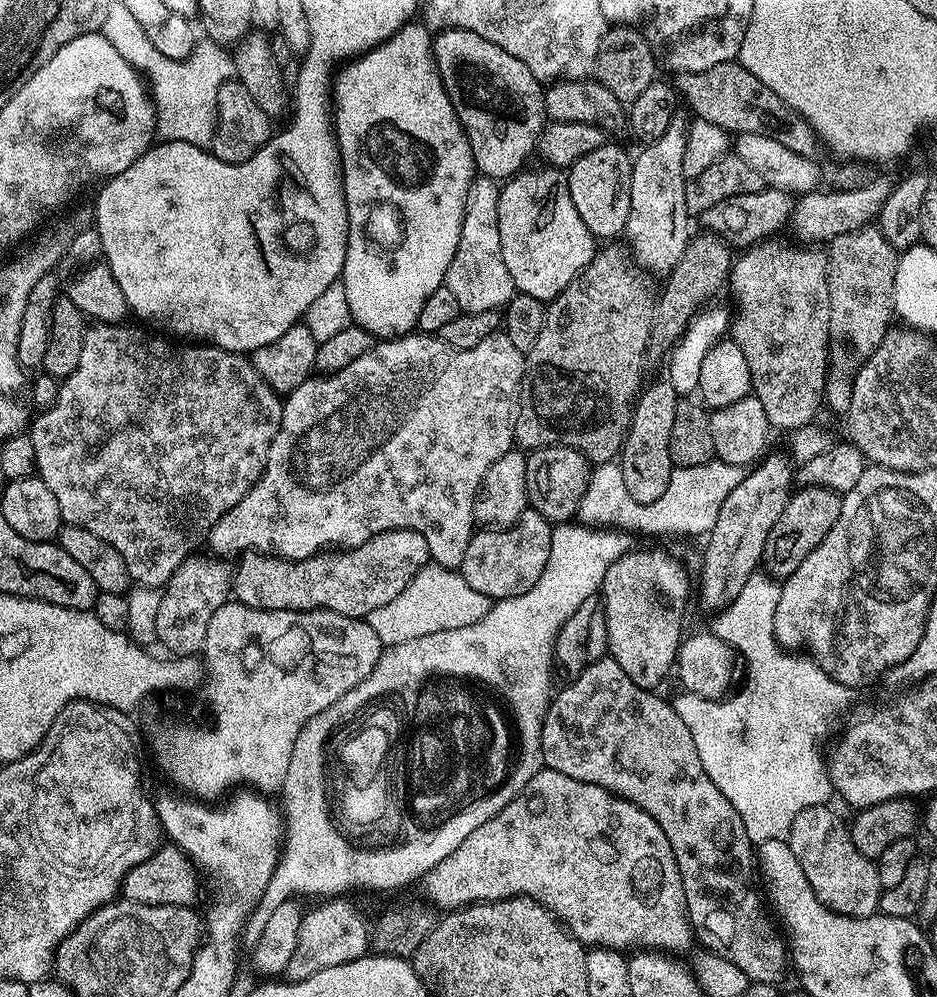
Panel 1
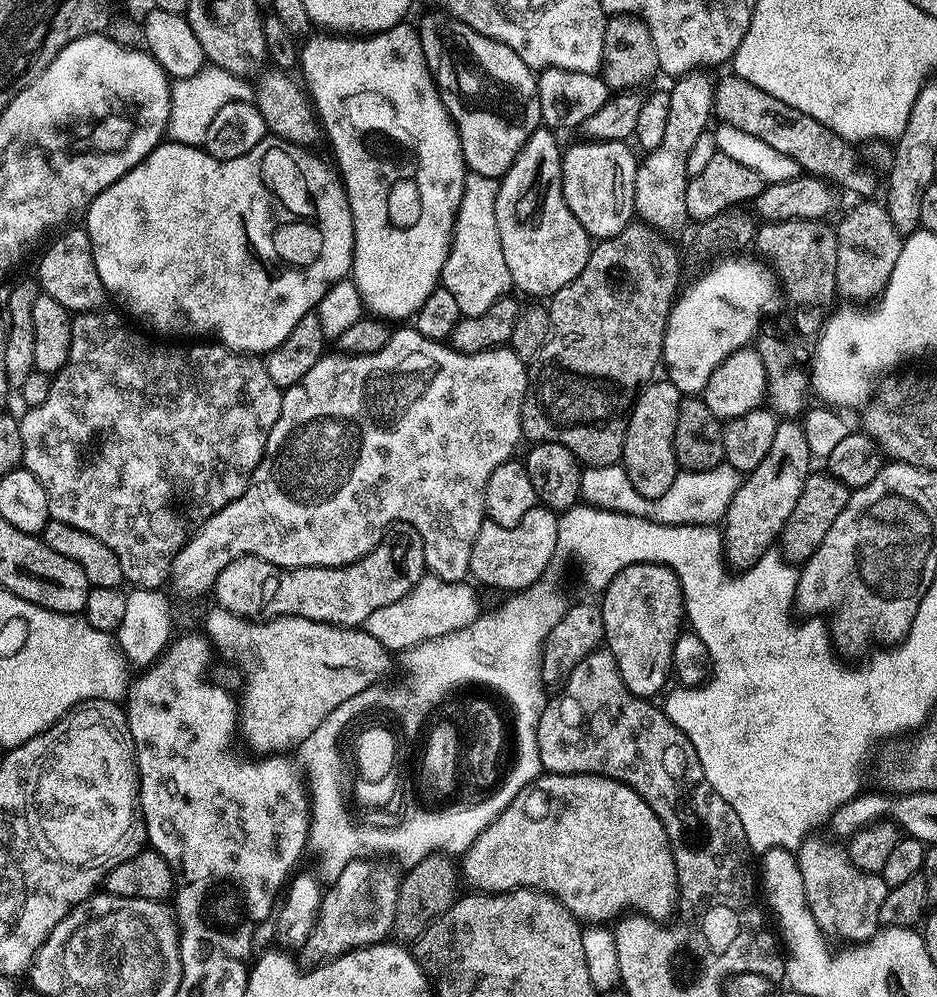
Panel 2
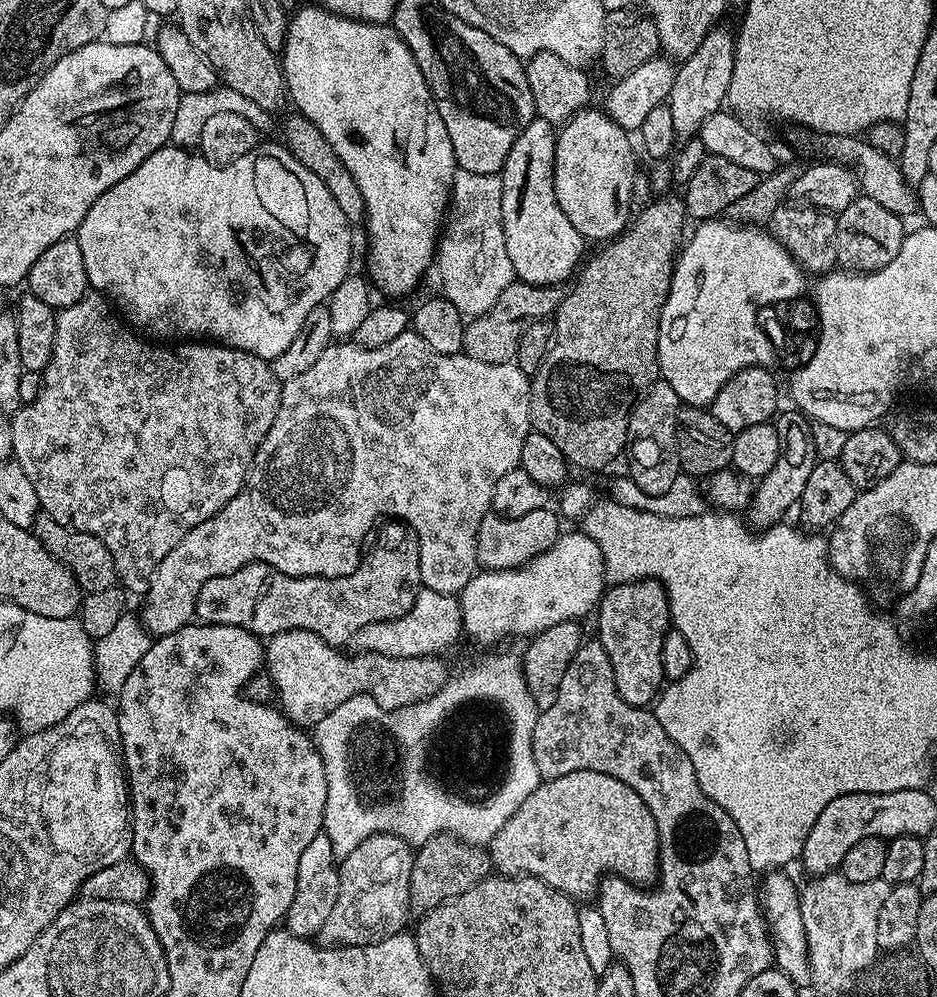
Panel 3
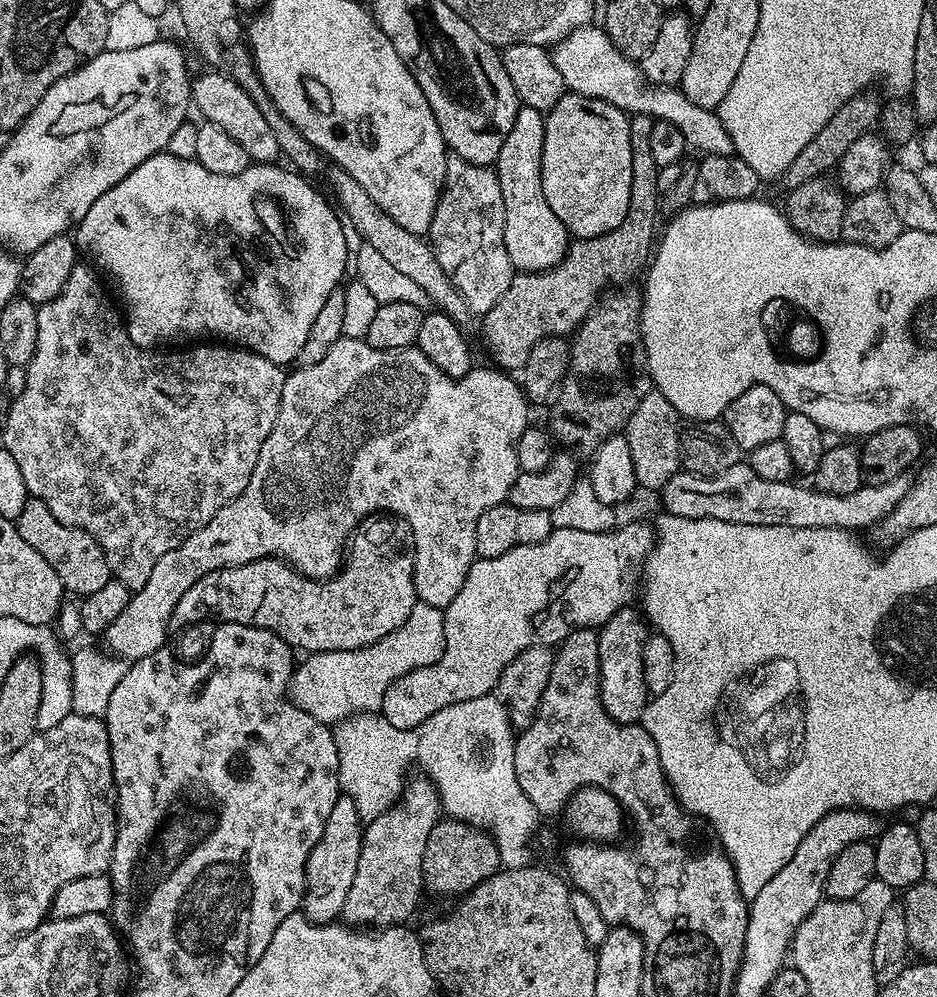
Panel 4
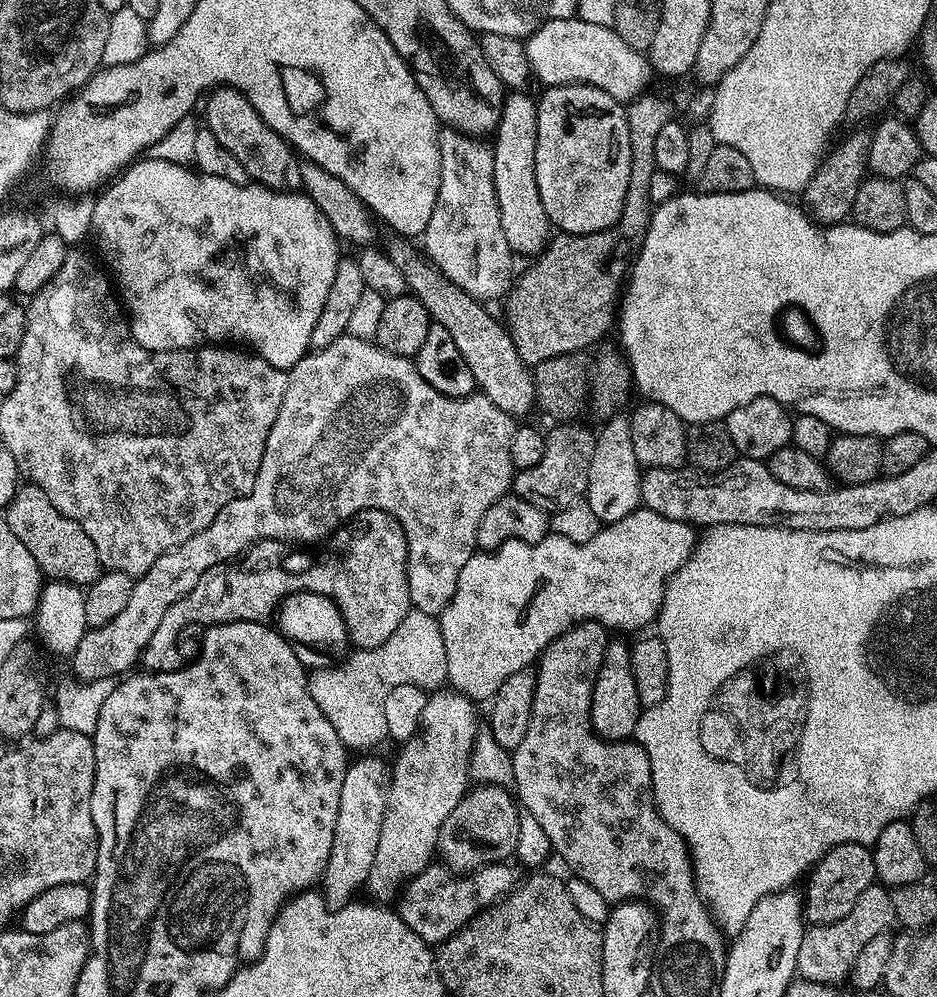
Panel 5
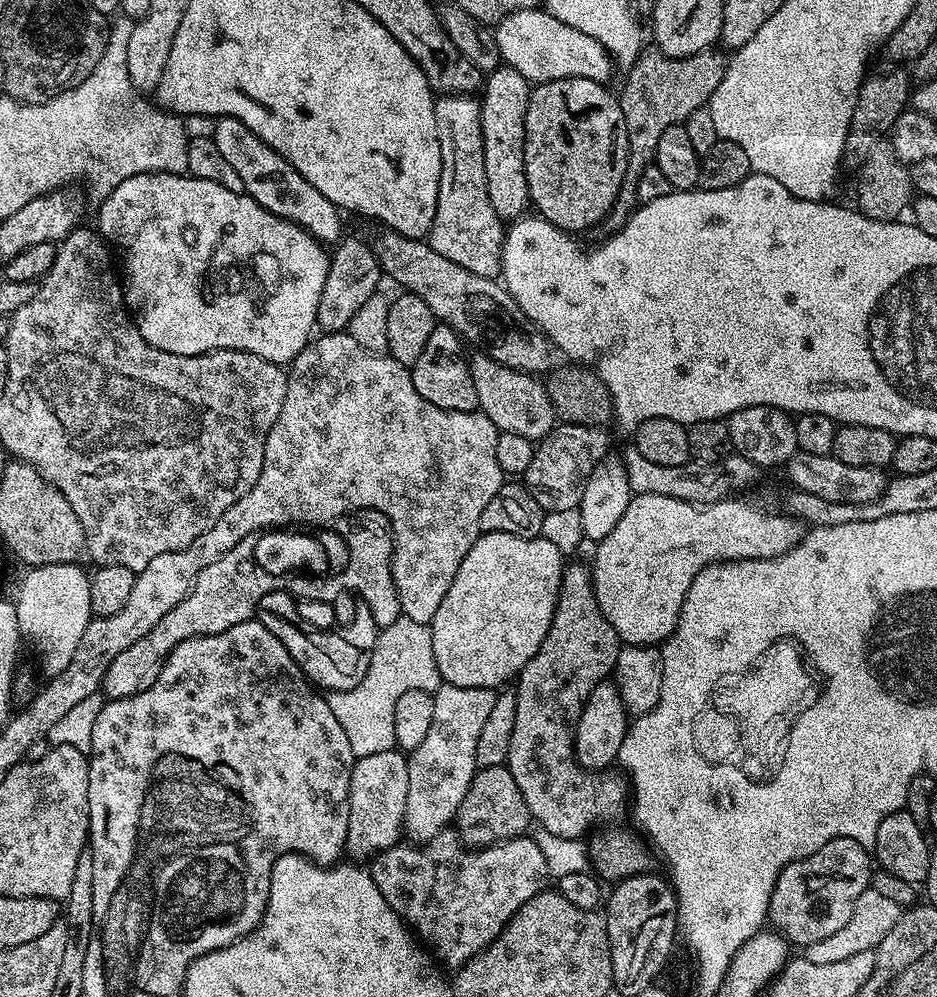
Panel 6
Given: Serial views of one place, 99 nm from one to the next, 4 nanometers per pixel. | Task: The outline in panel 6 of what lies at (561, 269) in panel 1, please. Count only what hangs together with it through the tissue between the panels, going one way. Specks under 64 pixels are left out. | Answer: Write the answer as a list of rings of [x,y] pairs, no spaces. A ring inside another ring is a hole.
[[[507,66],[495,68],[487,73],[482,84],[484,97],[479,97],[480,121],[482,122],[482,150],[486,162],[486,190],[490,194],[490,202],[500,215],[501,221],[511,222],[527,213],[530,208],[528,187],[526,186],[526,170],[524,169],[524,115],[528,105],[530,83],[516,69]]]

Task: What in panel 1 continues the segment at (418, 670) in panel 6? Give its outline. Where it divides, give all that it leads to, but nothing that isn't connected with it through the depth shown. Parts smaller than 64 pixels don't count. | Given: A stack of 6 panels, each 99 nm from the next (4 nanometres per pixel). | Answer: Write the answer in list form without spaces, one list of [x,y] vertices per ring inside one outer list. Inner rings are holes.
[[[429,562],[386,606],[370,610],[366,617],[368,625],[378,634],[381,645],[406,642],[410,638],[422,638],[422,634],[434,634],[438,630],[458,630],[458,626],[470,626],[478,622],[492,609],[493,601],[486,594],[478,594],[474,586],[462,578],[454,568],[444,568],[441,564]]]

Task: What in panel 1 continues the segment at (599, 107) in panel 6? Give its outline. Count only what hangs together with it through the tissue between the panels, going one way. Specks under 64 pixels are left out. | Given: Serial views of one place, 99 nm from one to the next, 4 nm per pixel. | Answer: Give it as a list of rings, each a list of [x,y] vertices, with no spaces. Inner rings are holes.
[[[605,142],[598,150],[590,150],[590,154],[582,154],[578,162],[574,162],[567,169],[568,189],[570,198],[574,198],[574,210],[578,210],[578,218],[586,222],[586,230],[597,238],[603,236],[620,236],[624,231],[628,215],[630,214],[630,178],[632,177],[633,157],[627,156],[618,145]]]

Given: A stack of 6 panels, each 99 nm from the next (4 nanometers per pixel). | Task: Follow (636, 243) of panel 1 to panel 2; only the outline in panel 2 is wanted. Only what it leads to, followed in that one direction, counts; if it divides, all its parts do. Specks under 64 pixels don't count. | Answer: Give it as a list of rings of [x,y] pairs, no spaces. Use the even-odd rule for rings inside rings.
[[[703,71],[687,72],[670,88],[670,115],[662,142],[639,161],[634,186],[635,215],[649,228],[660,234],[680,232],[689,223],[686,214],[686,186],[688,185],[688,155],[694,142],[709,131],[708,119],[714,116],[714,80]]]

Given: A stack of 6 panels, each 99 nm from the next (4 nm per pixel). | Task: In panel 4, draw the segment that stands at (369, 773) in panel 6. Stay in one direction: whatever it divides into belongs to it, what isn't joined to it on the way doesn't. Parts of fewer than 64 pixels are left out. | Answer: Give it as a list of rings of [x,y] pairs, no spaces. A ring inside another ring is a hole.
[[[341,794],[326,818],[322,838],[314,850],[310,850],[306,862],[306,888],[302,911],[307,920],[316,924],[331,924],[343,913],[346,894],[350,894],[350,885],[354,883],[354,874],[358,870],[358,854],[362,850],[364,824],[362,817],[349,796]]]

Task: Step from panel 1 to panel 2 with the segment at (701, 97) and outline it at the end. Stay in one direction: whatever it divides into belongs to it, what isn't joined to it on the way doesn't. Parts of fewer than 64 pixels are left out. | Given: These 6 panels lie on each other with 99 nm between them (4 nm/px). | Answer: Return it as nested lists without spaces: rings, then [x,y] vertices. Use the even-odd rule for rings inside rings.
[[[727,75],[714,84],[714,116],[719,123],[738,126],[738,130],[762,138],[762,142],[786,154],[786,158],[794,158],[796,165],[807,175],[831,182],[837,189],[845,188],[856,198],[875,197],[872,195],[876,192],[877,177],[862,167],[857,149],[849,141],[822,126],[822,122],[810,118],[810,114],[802,114],[802,110],[794,110],[794,106],[786,106],[786,102],[774,98],[774,94],[766,94],[766,90],[754,86],[743,76]]]

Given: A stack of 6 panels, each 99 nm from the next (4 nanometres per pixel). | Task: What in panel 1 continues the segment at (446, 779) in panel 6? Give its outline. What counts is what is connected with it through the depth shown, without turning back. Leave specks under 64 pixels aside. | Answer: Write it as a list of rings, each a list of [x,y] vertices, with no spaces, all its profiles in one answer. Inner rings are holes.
[[[327,899],[318,908],[312,908],[309,912],[307,909],[301,915],[298,944],[294,946],[294,954],[290,957],[286,973],[289,981],[305,980],[322,970],[330,970],[330,966],[342,966],[369,955],[369,921],[367,924],[364,920],[352,920],[352,908],[343,900],[345,899]]]

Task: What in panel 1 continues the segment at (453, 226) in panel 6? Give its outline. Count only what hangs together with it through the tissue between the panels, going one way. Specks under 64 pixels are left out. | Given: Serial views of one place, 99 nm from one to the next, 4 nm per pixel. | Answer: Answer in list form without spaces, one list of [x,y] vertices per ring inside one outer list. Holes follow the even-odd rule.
[[[477,175],[466,198],[462,234],[458,238],[458,250],[444,275],[447,288],[453,292],[461,312],[481,312],[482,310],[500,310],[516,292],[502,262],[502,238],[498,238],[498,198],[501,185],[488,176]]]

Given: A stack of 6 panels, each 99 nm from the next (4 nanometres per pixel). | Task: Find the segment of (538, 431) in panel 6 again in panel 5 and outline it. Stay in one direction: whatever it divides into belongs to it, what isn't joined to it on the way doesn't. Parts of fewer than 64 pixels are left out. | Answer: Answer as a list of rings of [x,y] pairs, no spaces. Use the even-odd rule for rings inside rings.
[[[396,243],[400,244],[392,244],[388,248],[393,266],[404,275],[408,283],[407,291],[420,299],[433,321],[441,324],[454,337],[458,351],[462,353],[462,358],[466,358],[466,366],[470,366],[470,374],[474,374],[477,389],[507,416],[519,418],[531,408],[535,409],[537,402],[536,387],[532,381],[533,369],[522,362],[507,327],[499,319],[496,321],[476,297],[466,294],[454,282],[447,280],[431,260],[421,255],[418,248],[416,253],[412,245],[415,243]]]

